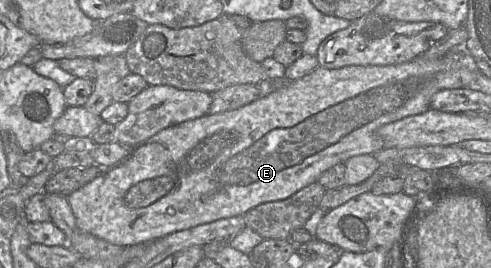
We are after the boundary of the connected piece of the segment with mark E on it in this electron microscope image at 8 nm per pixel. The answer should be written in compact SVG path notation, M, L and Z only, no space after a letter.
M420 56L410 62L384 66L350 65L338 69L318 66L307 75L294 81L285 81L269 94L260 96L253 102L238 109L217 114L206 114L159 131L150 138L128 148L128 154L125 158L112 167L104 168L98 177L69 194L67 199L75 215L77 226L83 231L119 246L148 244L177 231L223 218L244 215L250 209L262 203L290 197L309 184L317 182L320 175L334 165L345 163L353 156L374 154L383 149L385 147L384 142L377 135L377 130L382 125L398 121L407 116L423 113L430 109L431 98L435 93L443 89L456 88L462 88L462 82L458 79L458 70L447 70L443 57L437 60L428 60Z

